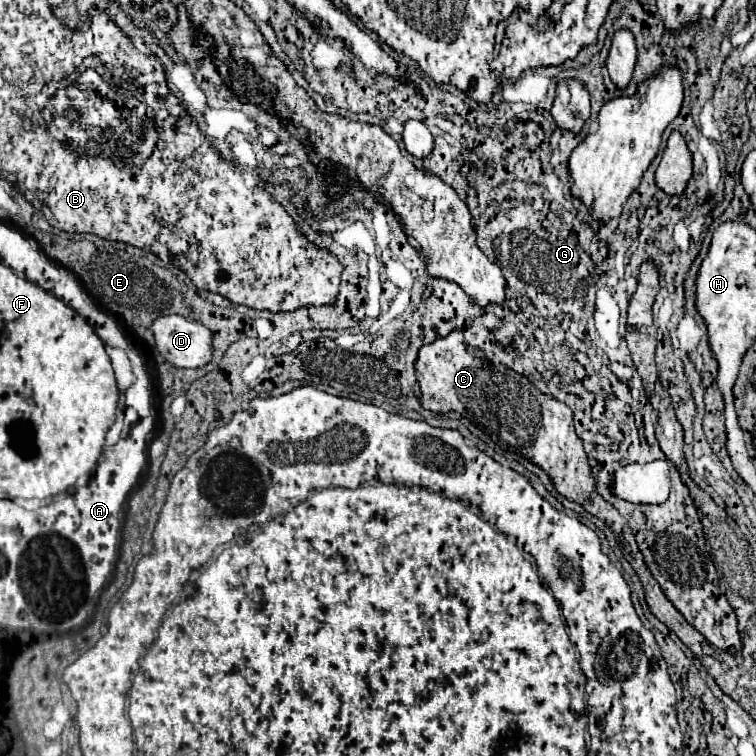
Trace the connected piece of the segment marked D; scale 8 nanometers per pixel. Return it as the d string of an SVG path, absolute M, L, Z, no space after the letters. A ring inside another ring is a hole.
M168 315L154 321L152 333L160 353L176 367L202 369L212 361L212 331L200 321Z

